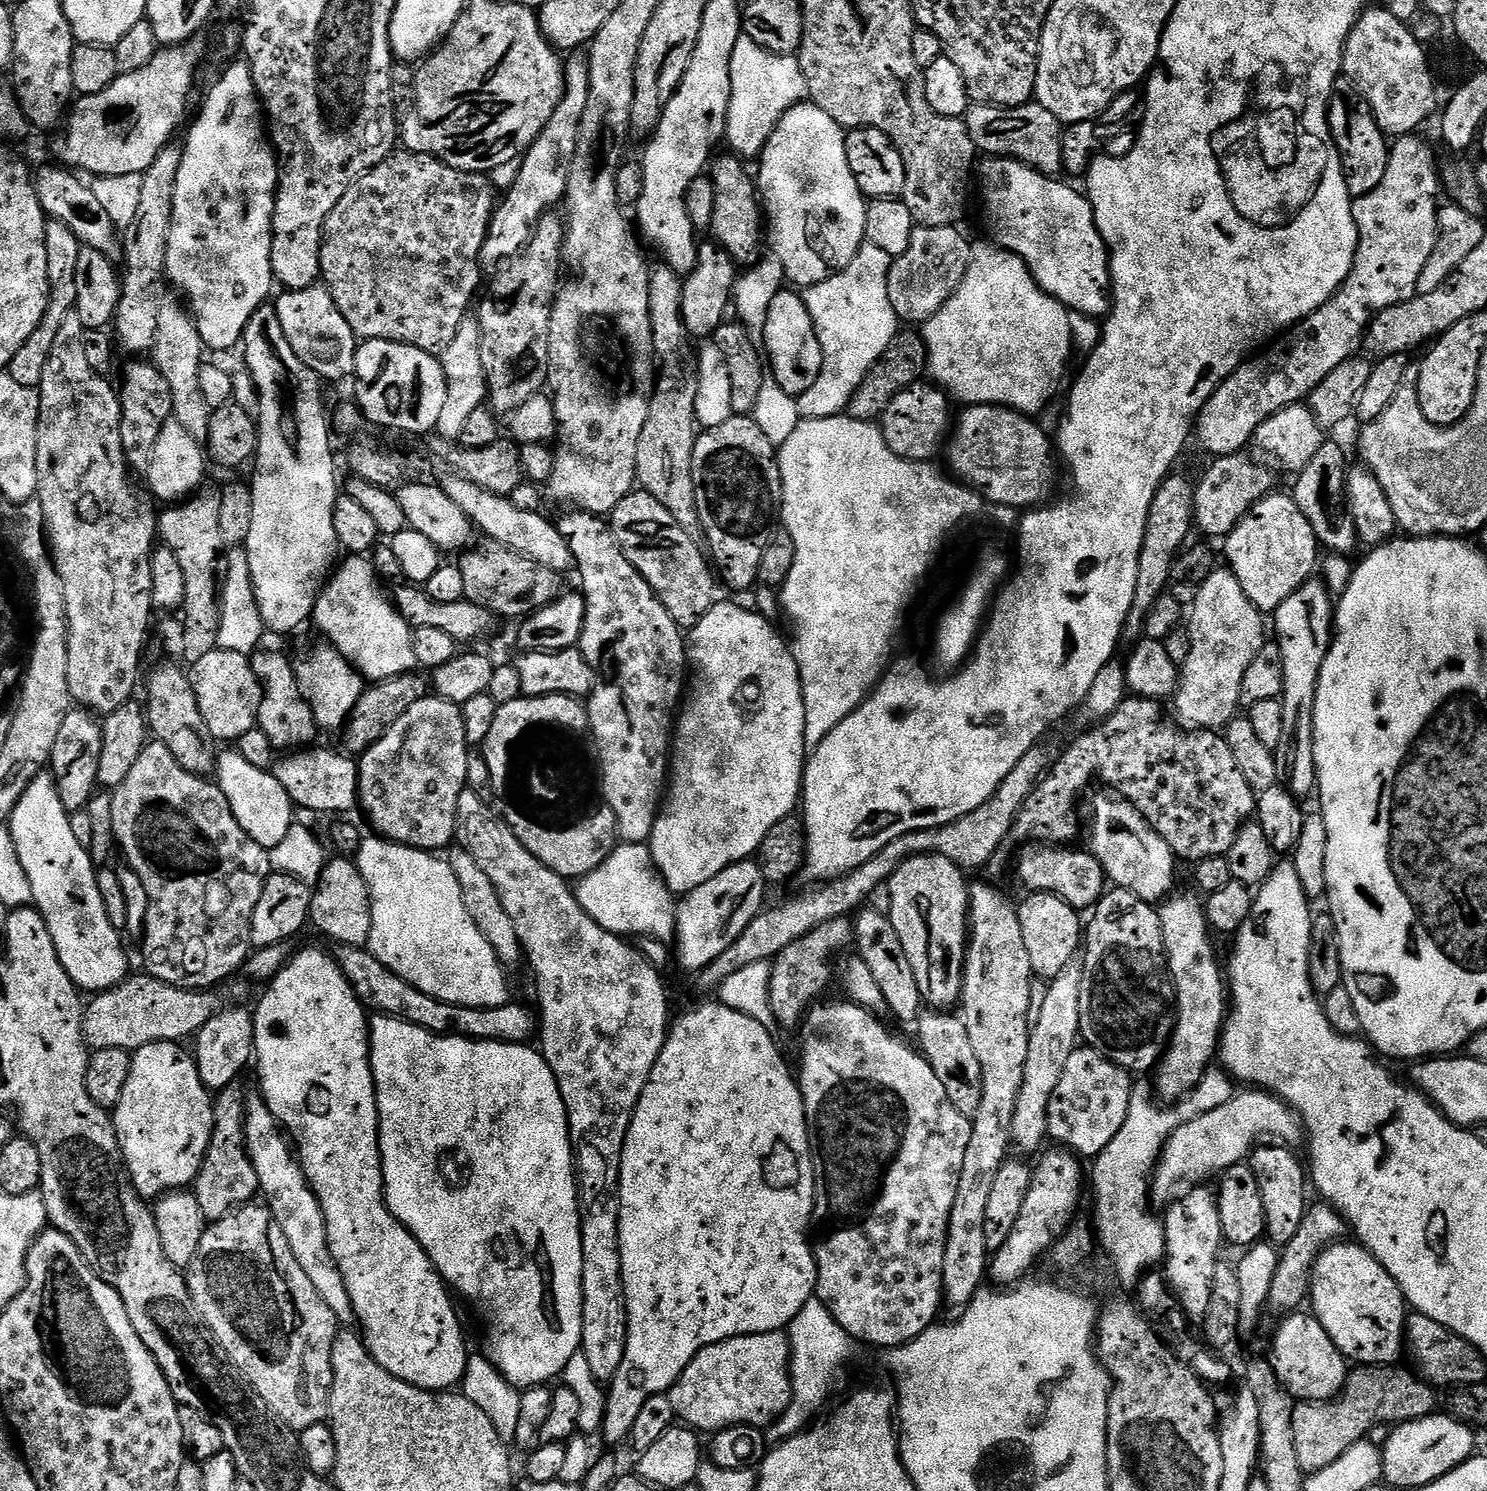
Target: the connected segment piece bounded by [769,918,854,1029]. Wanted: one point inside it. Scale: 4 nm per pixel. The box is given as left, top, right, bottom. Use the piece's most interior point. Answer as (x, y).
(798, 975)

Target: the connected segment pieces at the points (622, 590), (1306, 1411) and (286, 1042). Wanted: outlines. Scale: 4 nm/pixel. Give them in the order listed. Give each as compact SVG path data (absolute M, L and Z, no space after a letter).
M565 512L568 513L558 520L558 527L562 538L568 540L575 567L580 567L580 580L584 583L586 618L578 647L594 673L592 689L596 694L588 693L586 707L594 738L600 739L603 749L605 769L598 775L598 788L604 791L603 803L616 819L617 837L626 844L642 844L651 841L654 822L666 796L674 721L686 692L686 636L630 556L628 560L623 546L616 541L619 539L611 523L592 512Z
M1356 1366L1349 1371L1348 1381L1344 1384L1344 1389L1341 1390L1340 1395L1335 1396L1332 1400L1325 1400L1323 1402L1300 1402L1295 1405L1293 1410L1293 1430L1294 1430L1294 1445L1295 1453L1298 1454L1298 1466L1305 1474L1311 1474L1318 1470L1326 1470L1326 1466L1330 1466L1330 1462L1334 1462L1341 1454L1346 1454L1346 1450L1350 1450L1350 1446L1354 1446L1360 1440L1367 1437L1368 1432L1378 1426L1379 1424L1387 1424L1389 1426L1399 1426L1407 1424L1409 1420L1421 1420L1427 1416L1433 1415L1438 1408L1438 1400L1436 1404L1436 1396L1438 1396L1437 1389L1433 1388L1431 1384L1421 1380L1416 1375L1415 1371L1407 1370L1408 1372L1399 1372L1399 1367L1396 1366Z
M308 948L305 952L298 953L297 956L295 953L285 964L284 969L265 988L268 989L265 990L264 997L257 1002L256 1008L254 1007L256 1017L254 1022L254 1034L256 1035L254 1068L260 1071L258 1092L266 1102L270 1114L274 1114L281 1129L291 1137L298 1149L300 1166L304 1169L308 1184L314 1190L322 1214L326 1218L326 1234L330 1254L334 1254L334 1262L338 1262L338 1270L342 1270L346 1290L350 1290L350 1302L354 1306L356 1315L355 1323L362 1333L363 1342L368 1347L368 1352L374 1358L374 1362L378 1362L378 1366L382 1366L382 1370L394 1374L394 1378L402 1378L402 1382L410 1382L410 1386L418 1386L422 1390L431 1392L446 1392L455 1389L463 1381L470 1349L464 1345L464 1332L460 1329L456 1308L452 1305L451 1298L448 1297L450 1289L430 1262L430 1258L422 1250L422 1246L397 1222L392 1211L388 1209L388 1203L384 1200L384 1171L380 1161L380 1115L378 1114L376 1087L372 1077L370 1046L368 1045L369 1013L357 998L356 991L348 985L348 980L342 974L339 964L329 953L327 956L320 948Z

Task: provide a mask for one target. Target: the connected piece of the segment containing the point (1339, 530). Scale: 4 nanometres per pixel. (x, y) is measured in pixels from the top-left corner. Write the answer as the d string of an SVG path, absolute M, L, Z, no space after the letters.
M1326 442L1295 477L1294 499L1298 510L1306 514L1306 522L1310 522L1317 541L1323 547L1325 544L1329 548L1327 551L1332 554L1348 554L1344 552L1352 552L1358 545L1356 524L1348 515L1348 505L1344 498L1344 477L1349 467L1350 461L1344 457L1343 446Z

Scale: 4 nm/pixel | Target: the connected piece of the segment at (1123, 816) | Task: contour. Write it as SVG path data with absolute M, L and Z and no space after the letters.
M1119 794L1111 795L1096 796L1092 800L1092 829L1088 832L1087 847L1092 856L1102 862L1105 877L1115 887L1138 894L1138 898L1155 905L1173 895L1177 857L1173 856L1170 846L1166 846L1166 838L1154 831L1129 800Z

